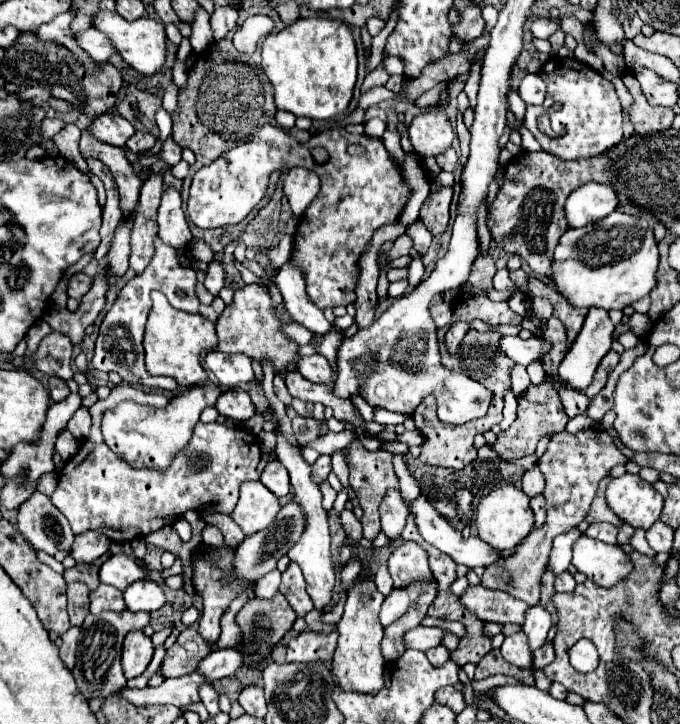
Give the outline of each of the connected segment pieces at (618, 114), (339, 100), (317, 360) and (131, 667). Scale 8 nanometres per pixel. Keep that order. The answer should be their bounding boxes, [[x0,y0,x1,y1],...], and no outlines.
[[524,56,622,160],[262,16,356,120],[298,354,332,384],[122,630,154,678]]

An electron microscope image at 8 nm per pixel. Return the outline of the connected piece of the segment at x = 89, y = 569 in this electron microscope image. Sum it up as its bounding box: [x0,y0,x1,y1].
[64,556,104,592]

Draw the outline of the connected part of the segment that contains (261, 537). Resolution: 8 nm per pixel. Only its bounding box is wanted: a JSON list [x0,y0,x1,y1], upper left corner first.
[236,498,306,580]

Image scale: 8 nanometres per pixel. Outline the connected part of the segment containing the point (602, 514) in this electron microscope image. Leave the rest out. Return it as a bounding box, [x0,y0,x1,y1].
[586,475,620,526]

